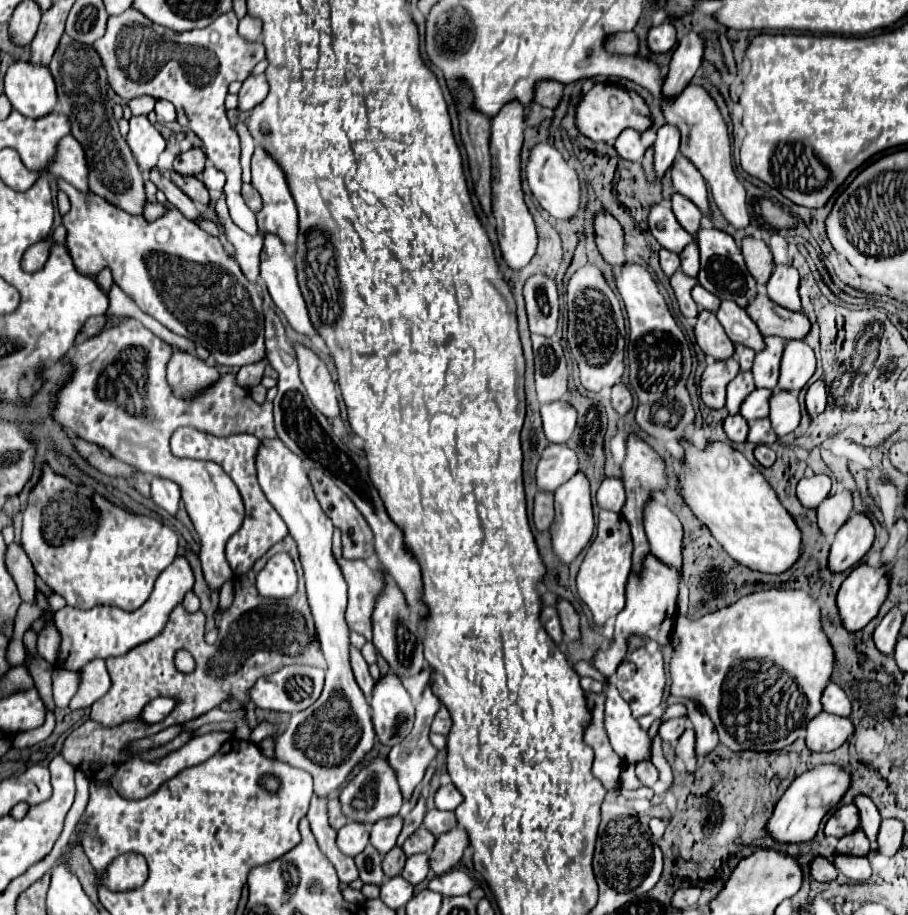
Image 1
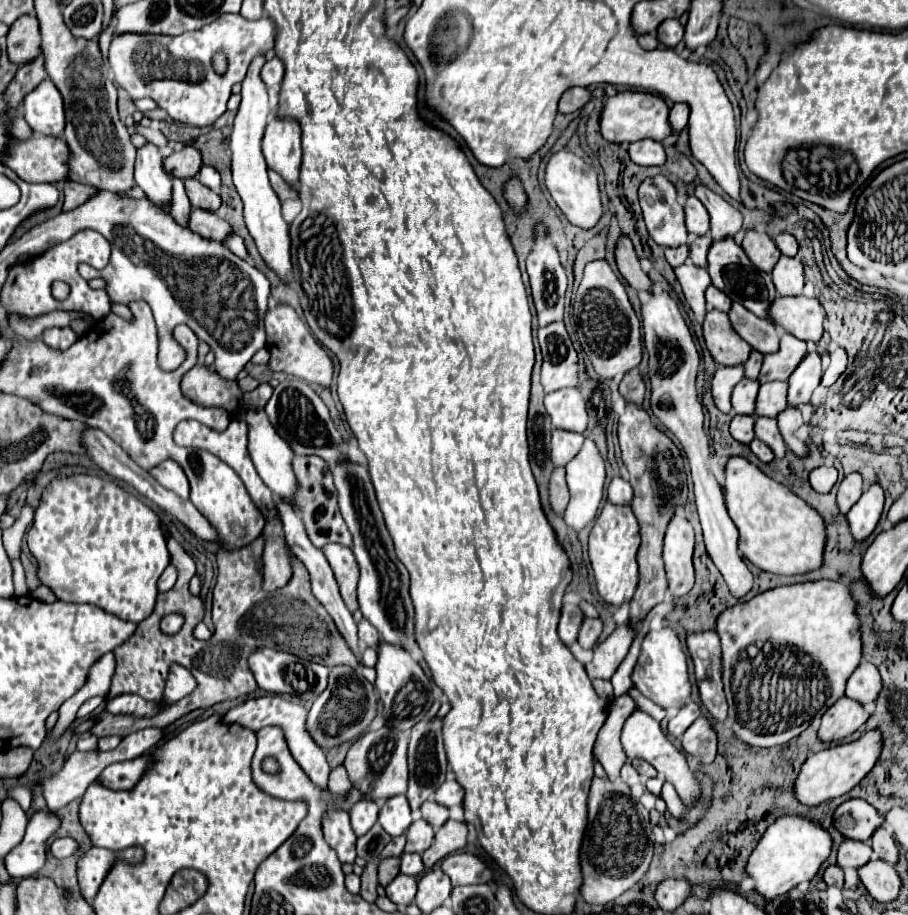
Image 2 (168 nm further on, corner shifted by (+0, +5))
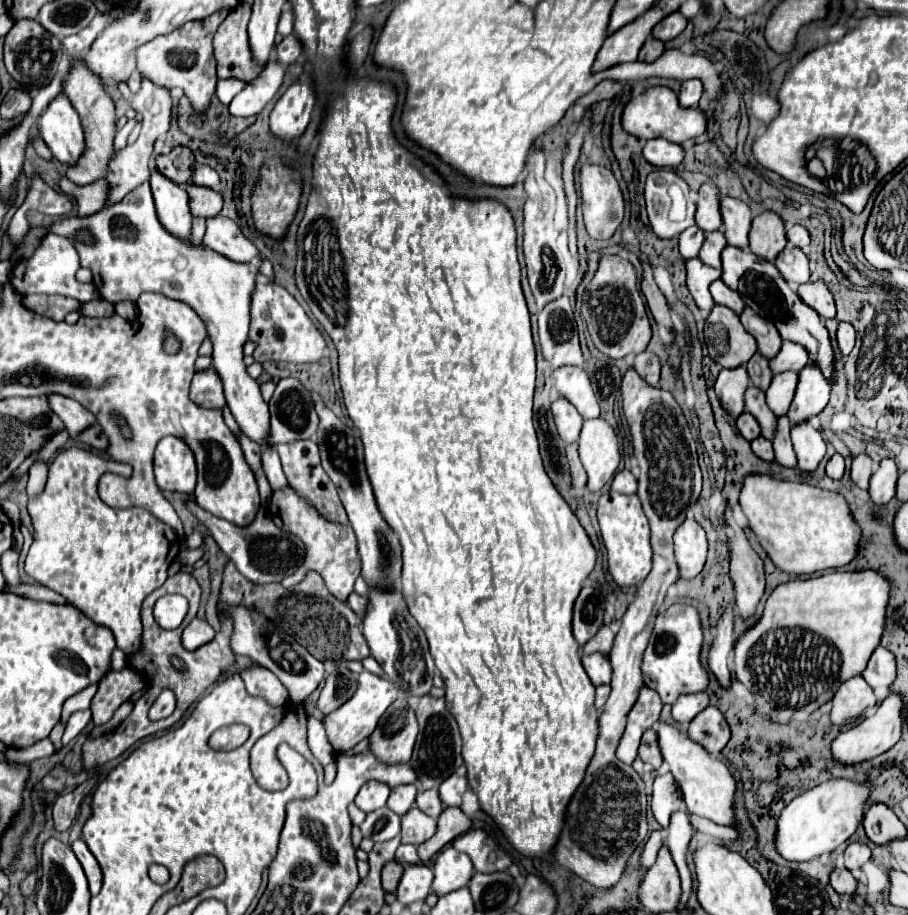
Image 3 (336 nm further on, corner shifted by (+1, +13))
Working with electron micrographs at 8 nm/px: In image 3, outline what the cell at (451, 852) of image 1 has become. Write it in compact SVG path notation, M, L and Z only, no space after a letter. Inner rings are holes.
M445 807L439 815L435 835L417 847L421 861L429 863L435 853L439 853L445 845L449 845L453 839L457 839L461 833L467 833L469 829L471 819L459 807Z

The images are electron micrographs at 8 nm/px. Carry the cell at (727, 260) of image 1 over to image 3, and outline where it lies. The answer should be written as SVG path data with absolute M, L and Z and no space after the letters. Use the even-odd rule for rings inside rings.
M729 245L729 247L725 247L725 253L723 253L723 277L721 279L727 287L731 287L733 291L737 291L741 295L741 299L745 301L747 307L751 307L761 317L773 321L773 325L777 327L779 335L785 341L793 341L793 343L805 347L811 361L821 369L827 383L833 385L835 351L831 347L829 331L825 329L823 319L817 315L817 311L811 309L809 305L805 305L803 299L799 299L799 295L785 283L785 279L781 277L779 269L773 263L757 257L755 253L745 253L745 251L733 249Z

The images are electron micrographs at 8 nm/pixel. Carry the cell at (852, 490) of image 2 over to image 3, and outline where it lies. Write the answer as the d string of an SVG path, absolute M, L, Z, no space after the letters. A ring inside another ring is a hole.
M861 453L853 459L853 467L851 467L851 477L855 481L857 487L861 489L867 489L869 487L869 479L873 475L873 461L869 455Z

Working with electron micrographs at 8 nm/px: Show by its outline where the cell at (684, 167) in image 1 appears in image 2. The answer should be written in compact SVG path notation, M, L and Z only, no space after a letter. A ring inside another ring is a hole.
M698 183L694 185L692 193L702 201L702 205L710 213L710 235L714 241L722 237L734 237L742 227L742 213L734 209L728 201L724 201L720 195L712 193L706 185Z

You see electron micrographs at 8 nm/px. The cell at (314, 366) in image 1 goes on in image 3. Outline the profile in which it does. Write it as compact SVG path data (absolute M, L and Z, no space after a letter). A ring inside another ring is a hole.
M257 283L251 293L251 325L249 339L257 345L253 351L255 361L293 361L313 363L325 357L325 339L305 309L277 283Z

